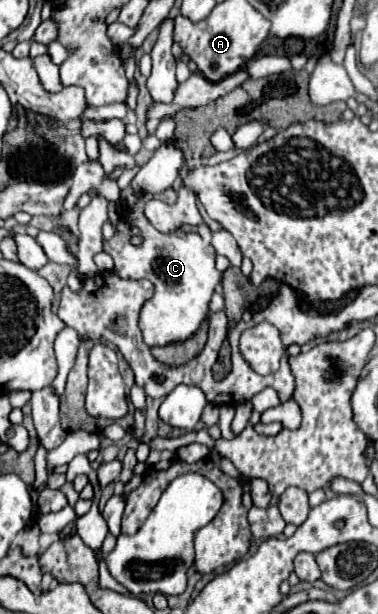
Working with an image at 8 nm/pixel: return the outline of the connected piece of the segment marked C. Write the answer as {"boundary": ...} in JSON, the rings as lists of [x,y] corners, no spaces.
{"boundary":[[[168,188],[160,196],[144,194],[142,200],[136,204],[134,220],[146,236],[146,240],[140,248],[130,244],[130,238],[128,238],[130,218],[124,216],[118,226],[120,232],[110,242],[104,242],[104,250],[114,260],[114,274],[122,276],[124,280],[128,276],[142,276],[154,284],[156,292],[154,292],[152,300],[148,300],[140,312],[140,330],[142,330],[144,342],[150,348],[154,348],[154,346],[182,344],[198,332],[202,322],[208,318],[208,312],[210,312],[208,304],[214,294],[214,286],[220,282],[222,274],[214,266],[216,250],[212,250],[212,244],[210,244],[212,232],[208,230],[208,226],[198,226],[198,228],[188,226],[184,230],[178,230],[172,236],[160,234],[144,216],[144,204],[150,198],[160,198],[166,204],[174,204],[176,192],[172,188]]]}

